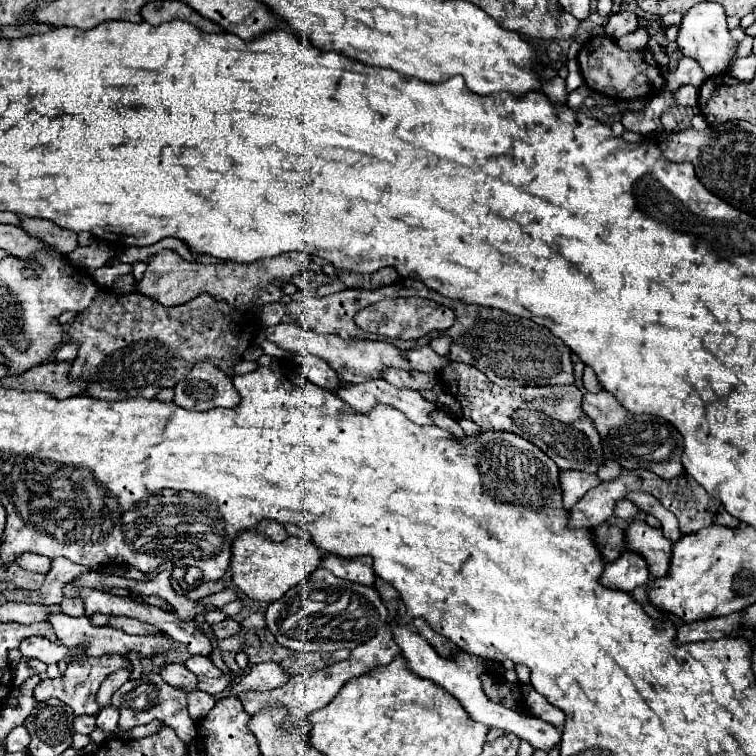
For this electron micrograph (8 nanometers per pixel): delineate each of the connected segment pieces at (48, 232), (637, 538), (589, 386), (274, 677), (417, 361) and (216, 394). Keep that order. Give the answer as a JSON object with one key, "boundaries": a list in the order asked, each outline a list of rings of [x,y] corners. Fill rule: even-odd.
{"boundaries":[[[[19,215],[19,227],[29,233],[31,237],[41,239],[51,249],[55,249],[61,255],[69,255],[77,247],[77,235],[73,231],[61,229],[45,219],[31,219],[25,215]]],[[[635,519],[625,529],[625,543],[627,551],[639,553],[647,561],[651,577],[663,577],[667,573],[671,561],[671,541],[663,537],[661,529],[653,529],[645,521]]],[[[585,367],[585,371],[583,371],[583,385],[585,385],[585,389],[589,393],[597,393],[601,389],[599,381],[597,381],[597,377],[595,377],[595,373],[593,373],[591,367]]],[[[259,663],[251,667],[241,683],[231,689],[231,695],[239,695],[243,691],[271,691],[289,679],[287,671],[279,663]]],[[[421,347],[421,349],[411,349],[405,351],[405,357],[417,371],[441,371],[449,363],[447,357],[439,357],[431,347]]],[[[201,361],[177,383],[173,401],[189,411],[209,411],[215,407],[235,407],[239,403],[239,393],[219,367]]]]}

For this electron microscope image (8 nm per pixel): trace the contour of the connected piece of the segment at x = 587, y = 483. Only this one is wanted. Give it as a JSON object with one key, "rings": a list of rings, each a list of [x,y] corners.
{"rings":[[[561,471],[559,485],[563,495],[563,509],[569,511],[589,489],[599,485],[599,479],[595,475],[581,473],[581,471]]]}

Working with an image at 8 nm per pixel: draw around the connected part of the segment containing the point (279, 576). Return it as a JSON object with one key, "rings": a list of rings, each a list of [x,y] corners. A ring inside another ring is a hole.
{"rings":[[[245,529],[237,533],[231,545],[231,573],[233,583],[251,599],[273,603],[281,599],[291,587],[299,585],[305,577],[309,577],[321,563],[321,551],[315,543],[307,543],[299,537],[289,537],[281,543],[267,539],[267,535],[257,529]]]}

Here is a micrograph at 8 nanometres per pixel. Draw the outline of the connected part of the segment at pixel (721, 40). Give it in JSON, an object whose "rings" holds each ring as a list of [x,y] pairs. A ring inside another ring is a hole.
{"rings":[[[703,1],[703,3],[697,3],[695,7],[691,7],[683,15],[683,21],[679,25],[677,47],[683,55],[693,57],[703,67],[707,77],[715,77],[715,75],[725,73],[725,69],[727,69],[727,65],[735,53],[735,41],[731,39],[729,29],[727,29],[725,9],[713,1]]]}

